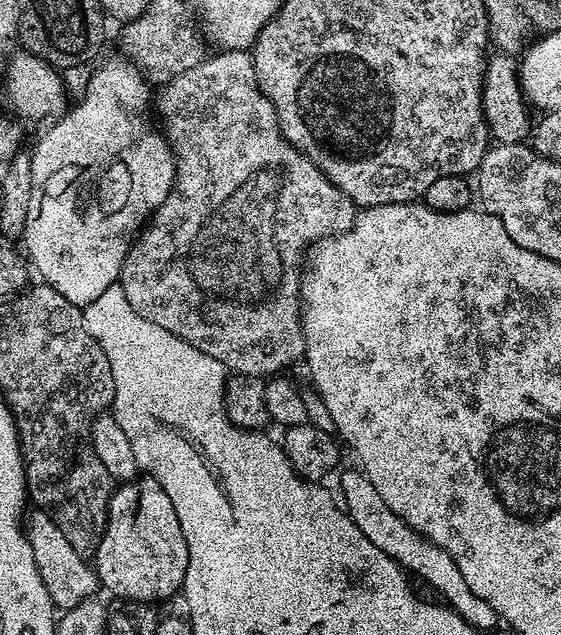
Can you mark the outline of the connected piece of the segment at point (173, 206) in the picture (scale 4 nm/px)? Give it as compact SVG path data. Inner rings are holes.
M224 50L215 52L215 55L212 53L196 67L182 72L158 92L159 118L163 121L161 133L171 145L171 155L175 158L175 183L169 196L165 196L165 200L131 243L131 251L125 256L125 264L119 273L118 285L123 287L129 304L138 314L145 316L145 320L153 320L153 324L165 328L165 332L173 332L173 336L193 344L193 348L201 348L201 352L213 356L213 360L221 360L221 364L225 364L225 368L232 375L256 380L278 375L286 371L283 370L286 366L291 366L298 358L300 361L304 357L305 340L298 283L305 251L320 238L329 238L332 234L346 230L355 220L357 207L319 171L317 164L310 162L301 151L285 140L279 130L279 121L271 101L259 91L255 82L253 58L248 51Z

